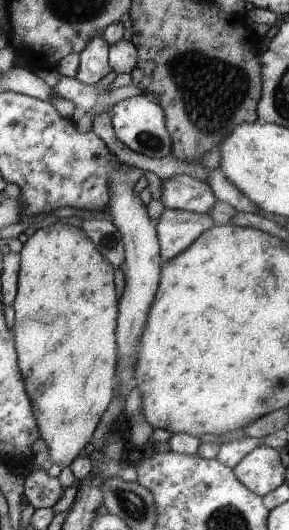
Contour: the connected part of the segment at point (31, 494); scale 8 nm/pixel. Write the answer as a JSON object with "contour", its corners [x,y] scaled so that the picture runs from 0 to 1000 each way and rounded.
{"contour":[[[114,885],[87,900],[80,932],[121,960],[190,955],[225,926],[201,900],[173,898],[152,885]]]}

